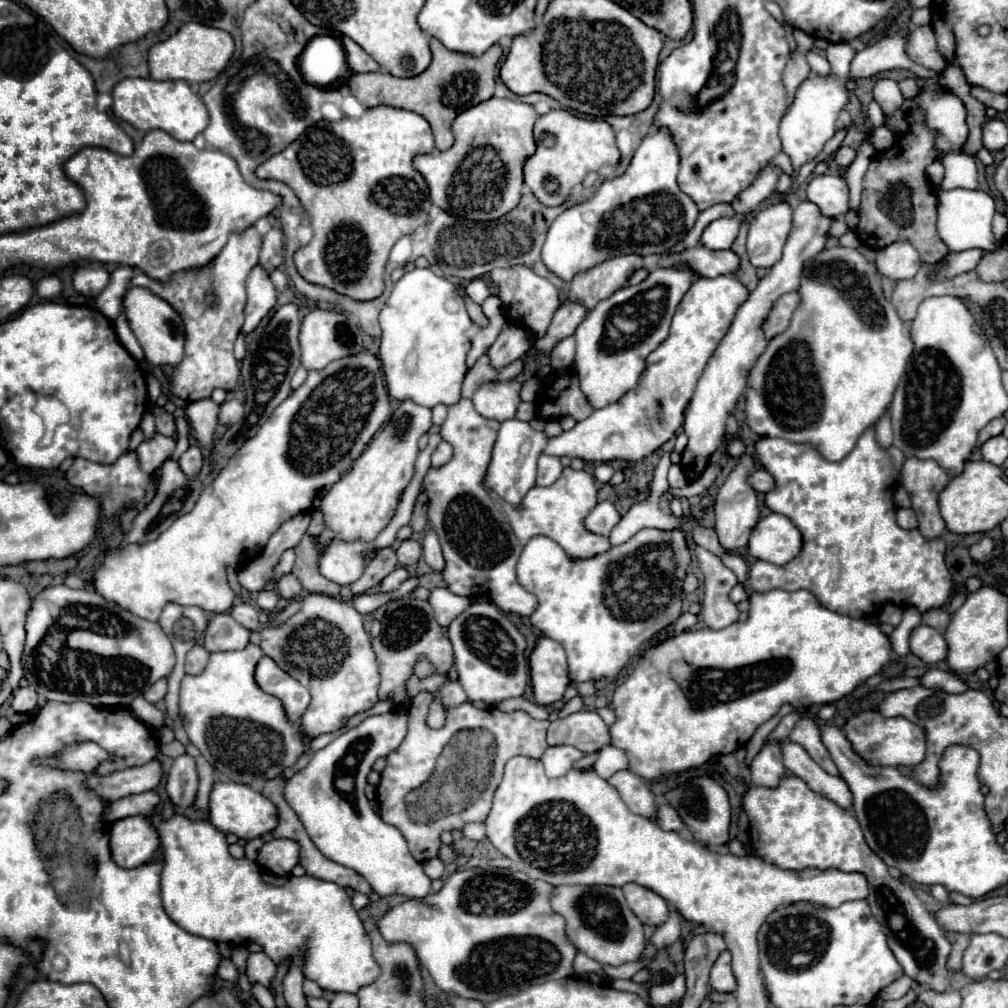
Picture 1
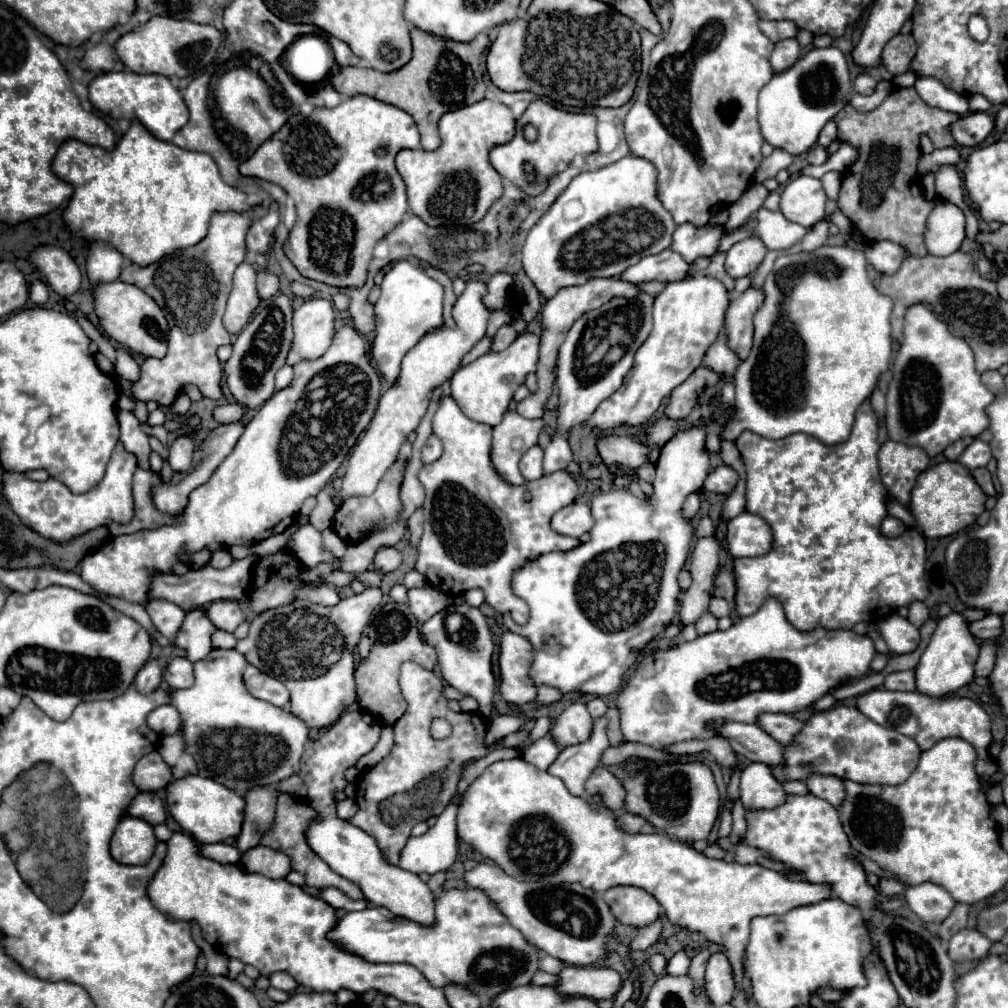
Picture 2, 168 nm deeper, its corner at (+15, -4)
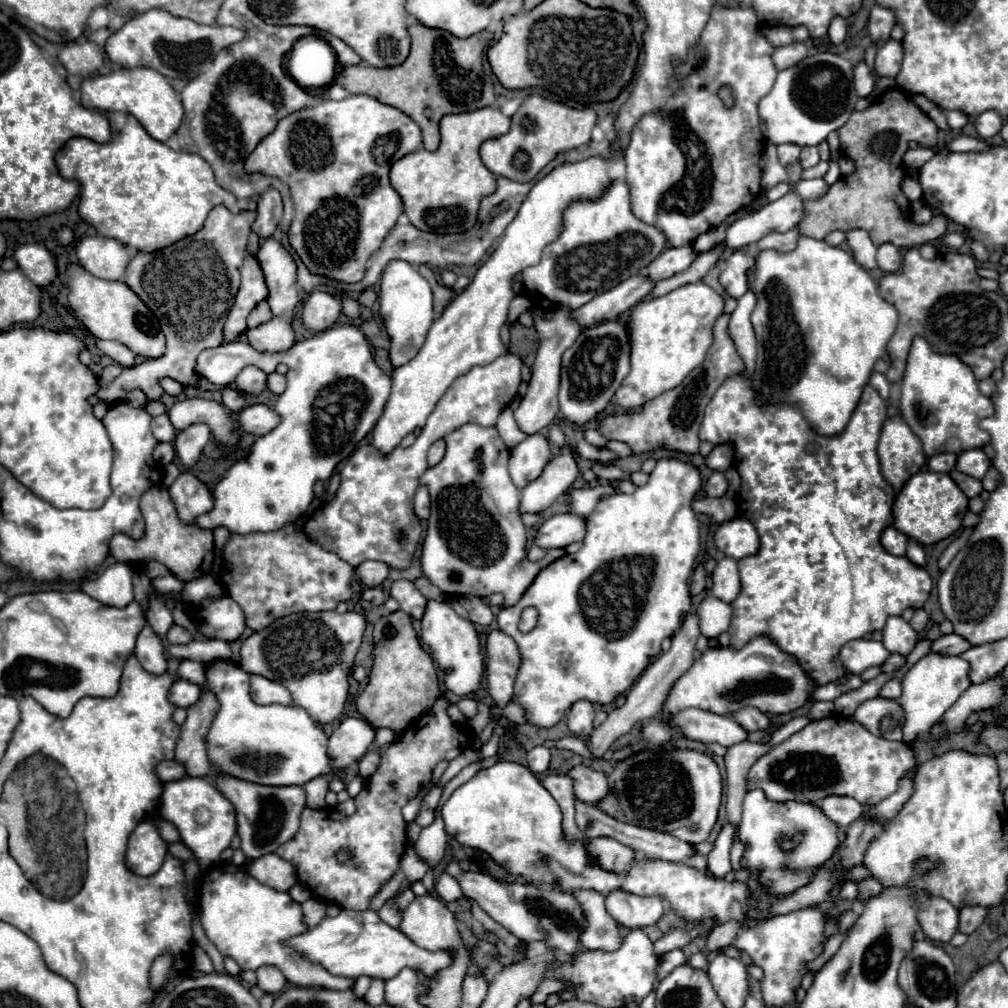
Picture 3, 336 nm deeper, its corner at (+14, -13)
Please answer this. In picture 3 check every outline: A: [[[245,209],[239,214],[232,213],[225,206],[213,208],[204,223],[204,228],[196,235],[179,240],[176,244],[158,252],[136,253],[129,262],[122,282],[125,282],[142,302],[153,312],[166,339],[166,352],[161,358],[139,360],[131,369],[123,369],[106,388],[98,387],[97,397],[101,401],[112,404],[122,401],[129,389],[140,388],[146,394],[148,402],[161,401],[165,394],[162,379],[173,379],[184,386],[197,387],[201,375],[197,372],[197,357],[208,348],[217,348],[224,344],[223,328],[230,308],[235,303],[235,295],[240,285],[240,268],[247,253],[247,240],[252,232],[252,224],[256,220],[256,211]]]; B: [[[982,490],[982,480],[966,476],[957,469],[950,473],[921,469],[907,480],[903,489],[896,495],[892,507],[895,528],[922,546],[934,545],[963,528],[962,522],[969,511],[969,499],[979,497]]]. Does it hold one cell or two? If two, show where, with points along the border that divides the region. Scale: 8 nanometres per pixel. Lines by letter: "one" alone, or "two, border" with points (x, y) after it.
A: one
B: two, border (950, 473), (956, 485), (970, 498)

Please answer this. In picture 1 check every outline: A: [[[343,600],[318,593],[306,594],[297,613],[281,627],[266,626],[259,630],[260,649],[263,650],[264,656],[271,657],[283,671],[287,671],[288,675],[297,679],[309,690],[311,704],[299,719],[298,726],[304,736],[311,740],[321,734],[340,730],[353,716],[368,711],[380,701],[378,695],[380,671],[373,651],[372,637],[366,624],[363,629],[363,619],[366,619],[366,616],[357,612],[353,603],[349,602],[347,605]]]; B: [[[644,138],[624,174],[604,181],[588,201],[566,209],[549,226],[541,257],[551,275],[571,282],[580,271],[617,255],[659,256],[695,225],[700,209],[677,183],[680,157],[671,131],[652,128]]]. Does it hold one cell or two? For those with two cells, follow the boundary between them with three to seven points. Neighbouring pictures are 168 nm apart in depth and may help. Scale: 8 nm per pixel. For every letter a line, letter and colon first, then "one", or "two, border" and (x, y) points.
A: one
B: one

